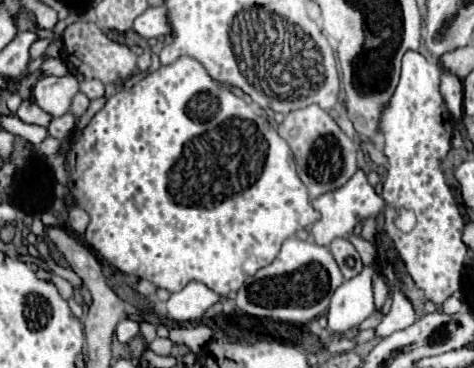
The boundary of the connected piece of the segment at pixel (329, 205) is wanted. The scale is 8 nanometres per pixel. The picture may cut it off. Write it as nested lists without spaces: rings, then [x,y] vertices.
[[[357,170],[357,174],[341,188],[333,190],[333,192],[327,192],[315,200],[311,200],[311,206],[319,212],[319,220],[315,220],[311,224],[311,238],[321,244],[321,246],[327,246],[333,238],[337,236],[349,236],[353,232],[353,226],[359,222],[359,220],[365,220],[365,218],[371,218],[371,216],[377,216],[383,208],[385,208],[385,202],[381,196],[375,194],[373,186],[367,184],[367,176],[363,170]]]

